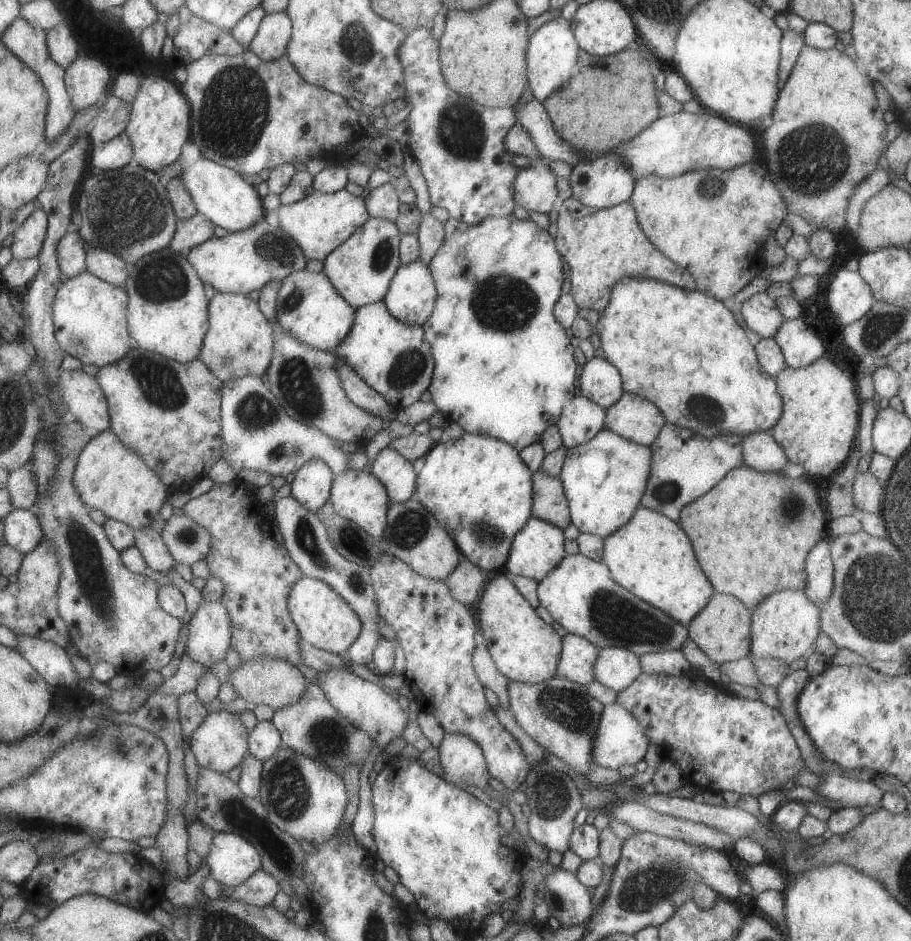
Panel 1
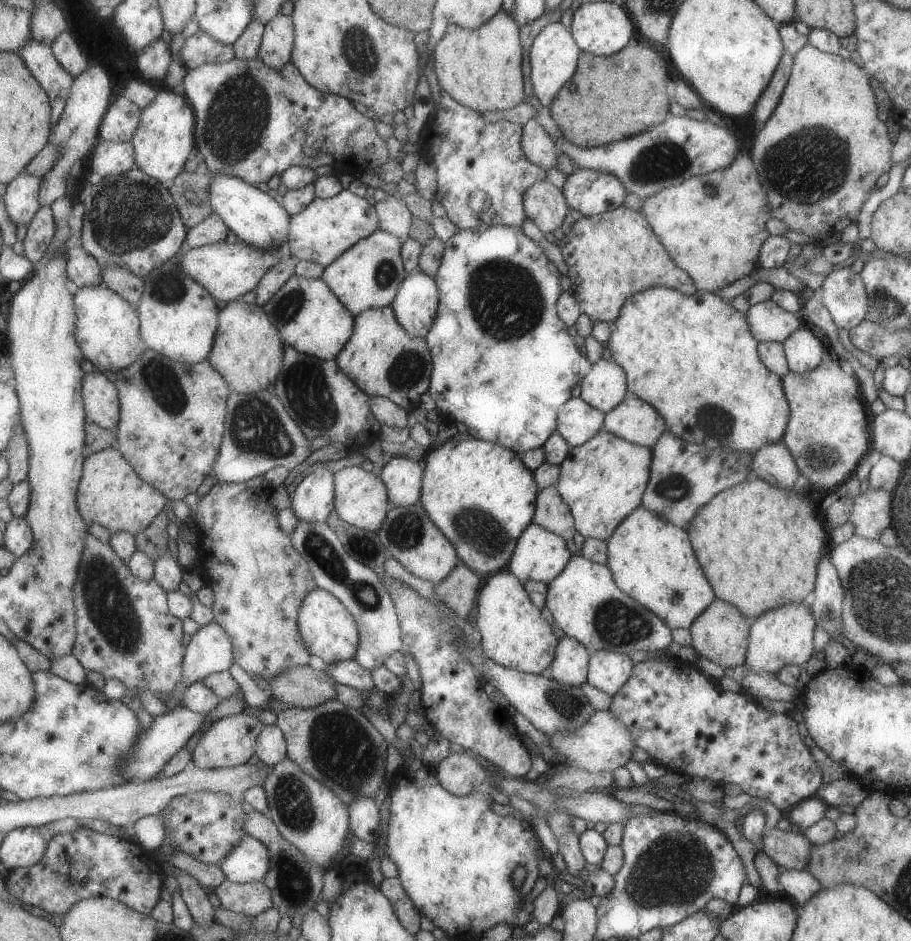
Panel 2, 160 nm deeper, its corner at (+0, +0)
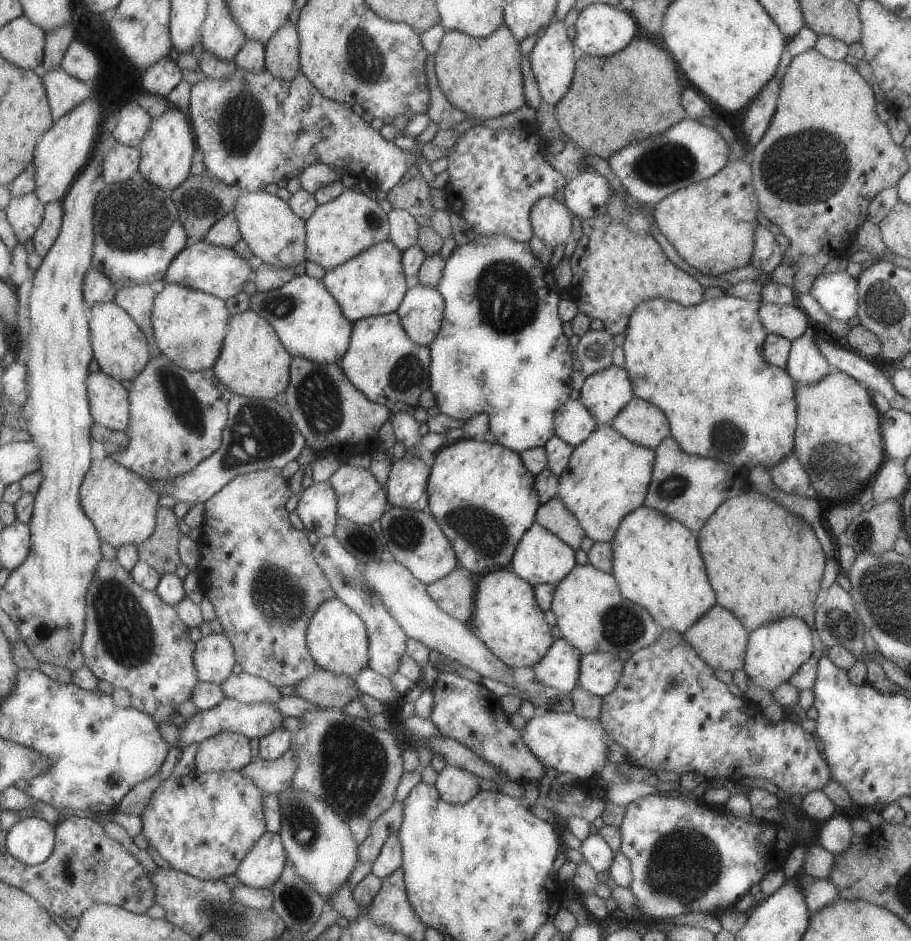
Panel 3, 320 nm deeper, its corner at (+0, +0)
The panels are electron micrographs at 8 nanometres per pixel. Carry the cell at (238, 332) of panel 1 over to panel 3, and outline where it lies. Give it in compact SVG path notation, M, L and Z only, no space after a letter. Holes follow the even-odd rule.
M251 309L231 315L227 332L212 371L233 395L273 399L283 394L289 382L290 354L283 348L271 325Z

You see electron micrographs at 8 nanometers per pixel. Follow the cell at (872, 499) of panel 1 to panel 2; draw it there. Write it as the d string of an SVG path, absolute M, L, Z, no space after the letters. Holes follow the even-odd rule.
M868 487L855 497L850 510L850 520L855 536L877 541L881 531L890 526L891 493Z

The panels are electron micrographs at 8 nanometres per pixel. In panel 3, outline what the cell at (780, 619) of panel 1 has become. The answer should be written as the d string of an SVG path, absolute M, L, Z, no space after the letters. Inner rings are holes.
M793 617L763 624L748 633L742 669L751 684L771 693L781 683L787 683L789 677L810 659L813 652L811 631L809 624Z

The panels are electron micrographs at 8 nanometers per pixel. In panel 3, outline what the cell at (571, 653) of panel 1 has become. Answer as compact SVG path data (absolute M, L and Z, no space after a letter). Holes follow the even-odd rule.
M557 639L532 667L533 680L562 693L571 692L577 684L578 660L581 654L565 639Z

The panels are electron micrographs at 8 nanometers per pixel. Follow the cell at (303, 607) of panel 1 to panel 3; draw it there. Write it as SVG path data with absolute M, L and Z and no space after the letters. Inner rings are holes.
M337 597L319 605L308 622L305 638L311 658L324 671L353 678L367 667L368 638L365 623L354 610Z

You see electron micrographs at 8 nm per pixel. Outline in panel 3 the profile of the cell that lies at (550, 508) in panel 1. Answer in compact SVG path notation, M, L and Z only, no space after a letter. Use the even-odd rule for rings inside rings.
M553 498L545 504L539 505L535 513L535 521L549 532L556 534L574 551L579 548L579 543L586 536L577 519L558 498Z

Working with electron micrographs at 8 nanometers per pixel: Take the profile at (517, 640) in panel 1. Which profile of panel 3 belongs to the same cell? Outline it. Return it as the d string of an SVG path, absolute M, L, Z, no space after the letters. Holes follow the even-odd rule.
M509 567L489 570L477 580L473 608L471 629L506 667L532 667L553 644L550 626L535 602L533 587Z

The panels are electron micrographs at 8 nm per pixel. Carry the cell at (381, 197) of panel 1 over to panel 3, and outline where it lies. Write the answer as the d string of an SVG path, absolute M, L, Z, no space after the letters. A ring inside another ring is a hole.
M391 209L387 213L389 223L388 240L391 241L395 248L405 252L417 242L418 224L411 214L403 209Z

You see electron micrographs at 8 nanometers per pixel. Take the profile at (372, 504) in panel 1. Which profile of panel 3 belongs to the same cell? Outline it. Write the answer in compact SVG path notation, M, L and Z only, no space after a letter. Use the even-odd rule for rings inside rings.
M343 464L326 481L337 497L339 517L355 524L371 524L384 513L386 492L369 469Z

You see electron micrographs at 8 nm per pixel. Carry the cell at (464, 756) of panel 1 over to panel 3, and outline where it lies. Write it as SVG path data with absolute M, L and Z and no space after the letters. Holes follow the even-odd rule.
M445 765L437 774L434 787L443 802L460 805L480 790L476 776L466 770Z

